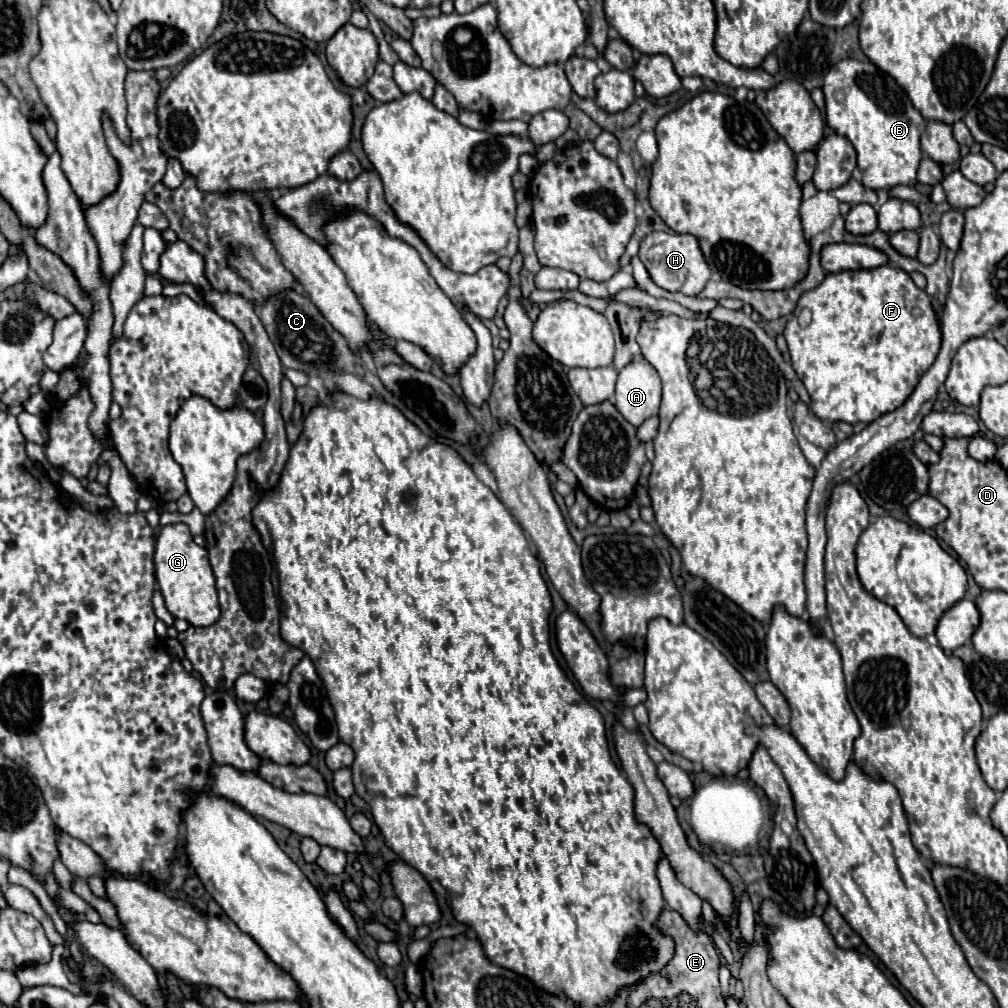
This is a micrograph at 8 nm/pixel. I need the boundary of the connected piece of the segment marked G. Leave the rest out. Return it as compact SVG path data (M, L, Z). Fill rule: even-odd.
M176 523L176 525L166 525L162 529L160 537L156 539L154 565L156 565L158 589L164 595L166 609L176 619L184 619L196 627L208 627L218 621L220 605L216 593L216 577L210 567L208 551L194 543L188 525Z

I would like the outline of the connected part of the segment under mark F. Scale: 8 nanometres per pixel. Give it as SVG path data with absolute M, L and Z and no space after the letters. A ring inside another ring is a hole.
M882 265L876 269L858 269L858 271L840 271L840 273L828 273L826 279L816 287L810 289L806 293L802 293L799 298L792 319L786 323L784 329L784 337L788 343L788 351L790 351L790 359L792 359L792 367L798 375L798 379L804 383L804 387L808 389L808 395L812 399L812 411L818 419L822 421L846 421L850 425L854 423L872 423L874 419L878 419L880 415L898 409L914 391L914 387L918 385L920 377L930 369L930 365L934 363L938 349L940 349L940 341L942 341L942 333L940 333L940 325L934 313L934 307L930 303L930 297L926 295L926 291L918 289L914 285L914 281L910 279L910 275L902 269L894 269L890 265Z

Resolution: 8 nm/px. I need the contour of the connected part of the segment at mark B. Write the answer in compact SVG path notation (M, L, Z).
M842 59L824 79L826 121L840 135L848 137L858 153L862 185L874 191L890 191L896 185L914 185L922 159L920 135L926 119L912 105L906 91L870 61Z

